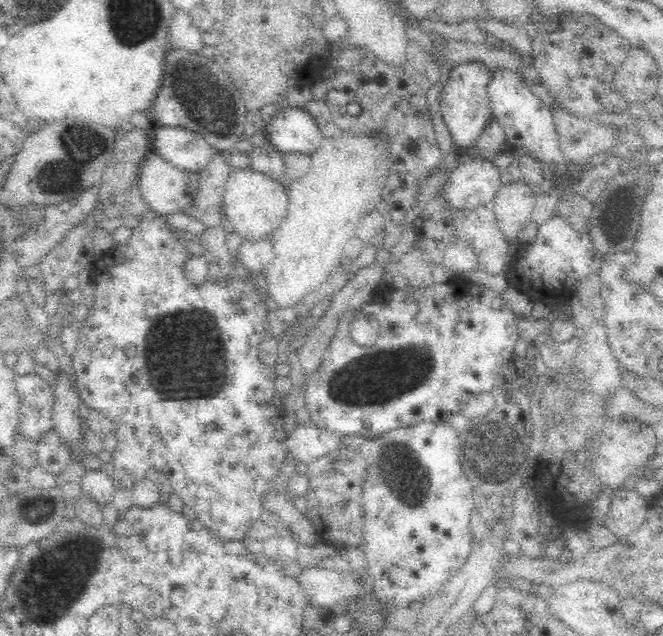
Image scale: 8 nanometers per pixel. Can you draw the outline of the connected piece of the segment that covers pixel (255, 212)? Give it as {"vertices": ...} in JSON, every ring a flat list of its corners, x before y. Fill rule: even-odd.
{"vertices":[[238,162,229,171,222,192,224,225,230,240,259,241,278,228,286,214,287,189,280,182,266,178,262,173]]}

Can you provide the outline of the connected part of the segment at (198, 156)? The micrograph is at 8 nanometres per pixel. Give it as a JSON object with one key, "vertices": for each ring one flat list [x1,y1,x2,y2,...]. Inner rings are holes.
{"vertices":[[154,127,153,138,159,158,191,173,204,170,215,156,206,140,182,127]]}

